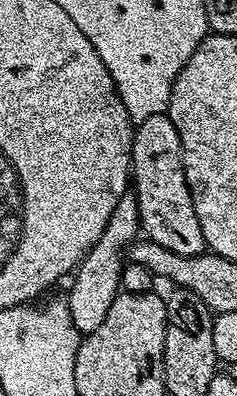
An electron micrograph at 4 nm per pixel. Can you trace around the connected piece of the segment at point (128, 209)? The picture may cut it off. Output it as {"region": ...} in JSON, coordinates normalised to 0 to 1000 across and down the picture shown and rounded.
{"region":[[[540,482],[494,513],[494,523],[477,523],[477,543],[460,543],[460,563],[443,583],[426,583],[426,604],[388,609],[380,629],[363,631],[359,646],[329,662],[308,689],[316,712],[274,742],[291,795],[308,795],[308,826],[325,826],[333,843],[363,846],[409,836],[460,775],[477,775],[477,755],[511,737],[527,641],[591,588],[586,515],[565,485]]]}

